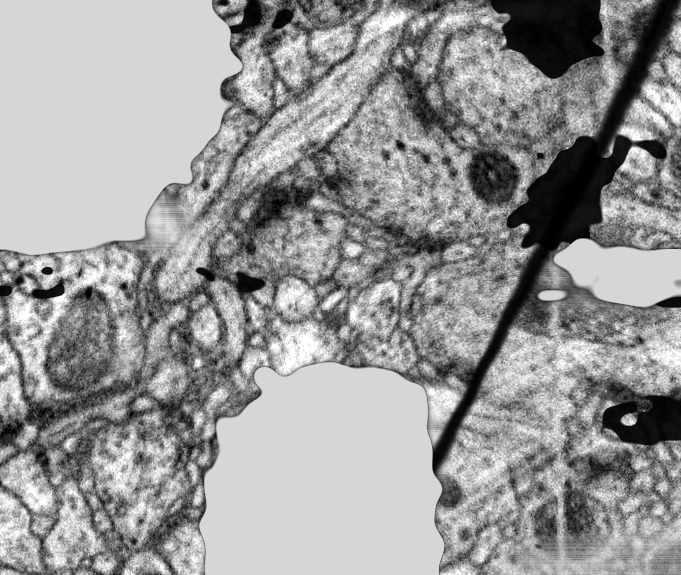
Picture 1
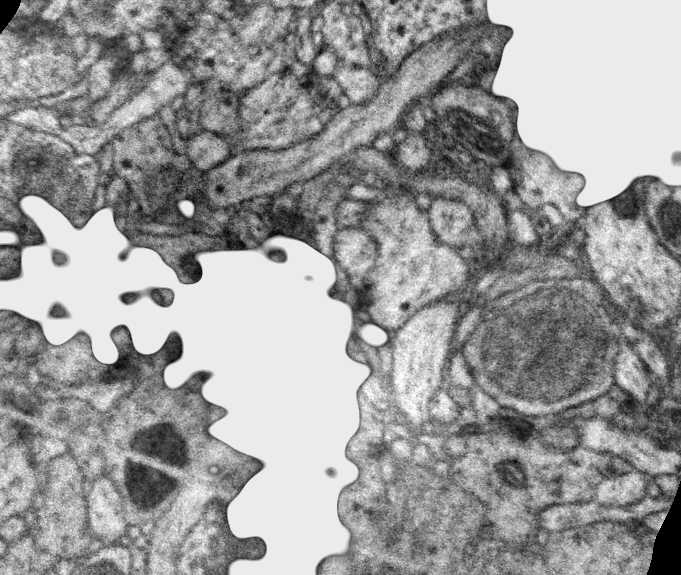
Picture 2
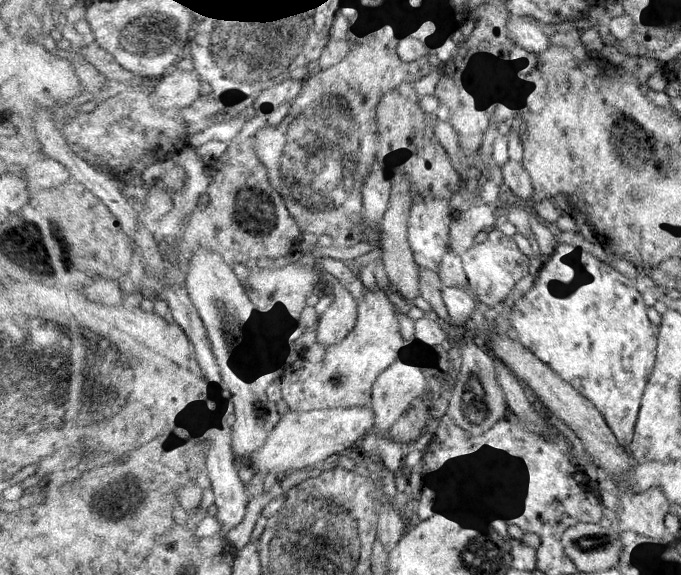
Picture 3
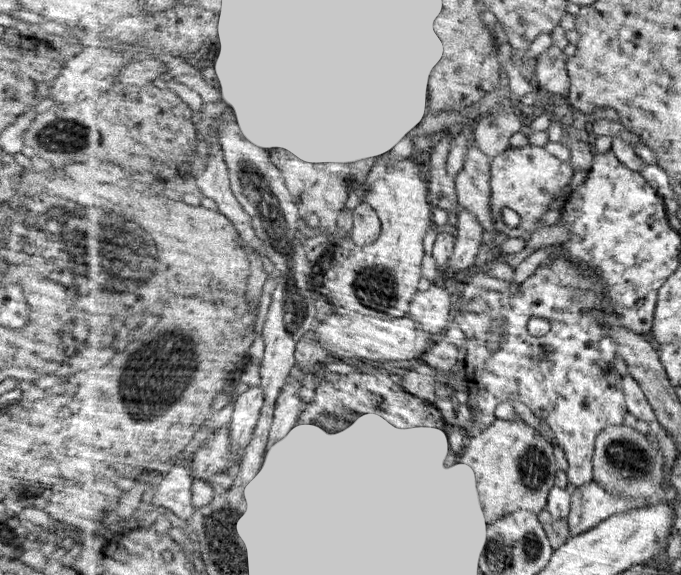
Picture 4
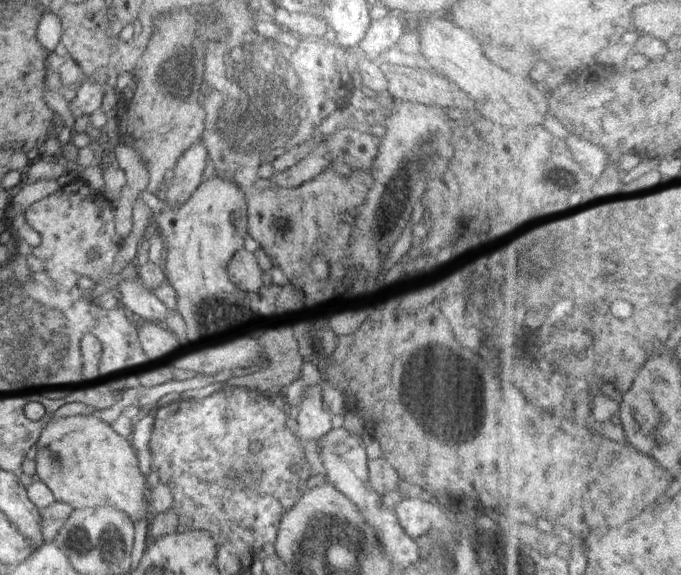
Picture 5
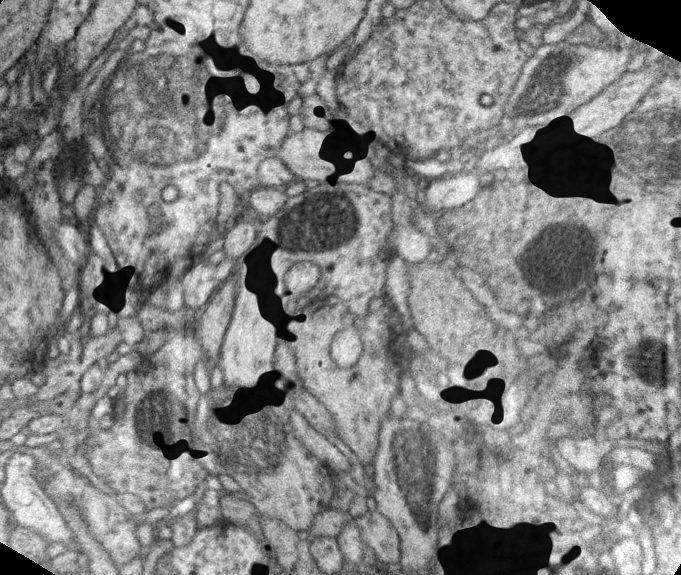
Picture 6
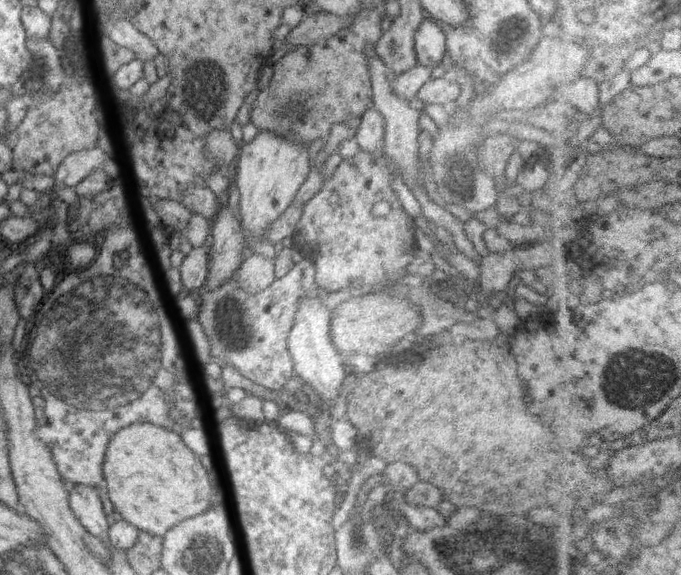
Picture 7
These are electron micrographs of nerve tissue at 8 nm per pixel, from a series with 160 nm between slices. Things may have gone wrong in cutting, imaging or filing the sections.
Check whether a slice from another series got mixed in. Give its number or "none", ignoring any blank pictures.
none

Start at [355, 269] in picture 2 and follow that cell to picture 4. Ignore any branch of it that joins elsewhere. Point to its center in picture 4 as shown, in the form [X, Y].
[367, 226]

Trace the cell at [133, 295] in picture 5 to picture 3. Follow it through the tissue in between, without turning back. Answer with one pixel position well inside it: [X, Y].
[459, 301]

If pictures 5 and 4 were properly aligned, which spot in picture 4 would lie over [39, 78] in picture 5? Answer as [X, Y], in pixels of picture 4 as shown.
[592, 42]

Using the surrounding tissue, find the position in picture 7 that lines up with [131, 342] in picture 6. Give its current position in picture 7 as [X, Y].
[139, 150]

